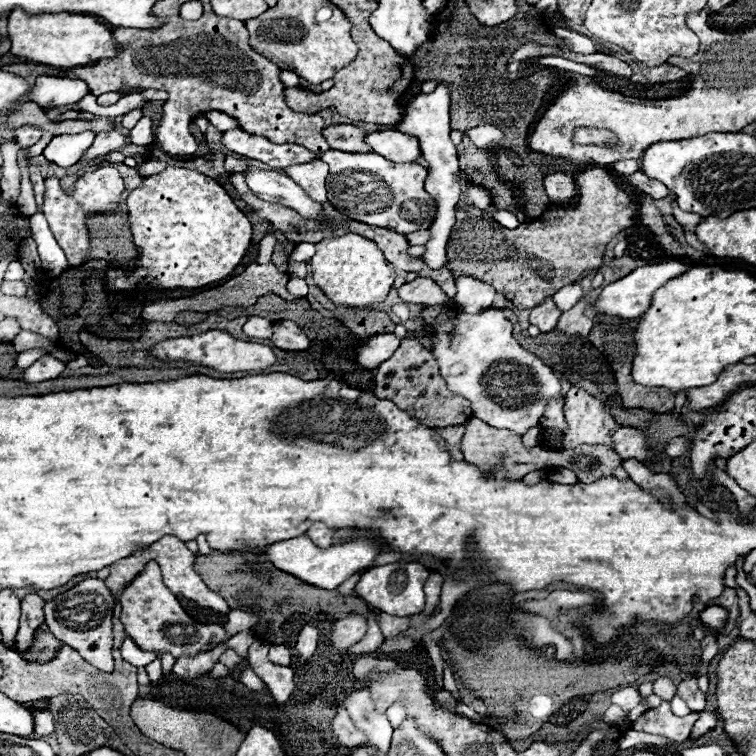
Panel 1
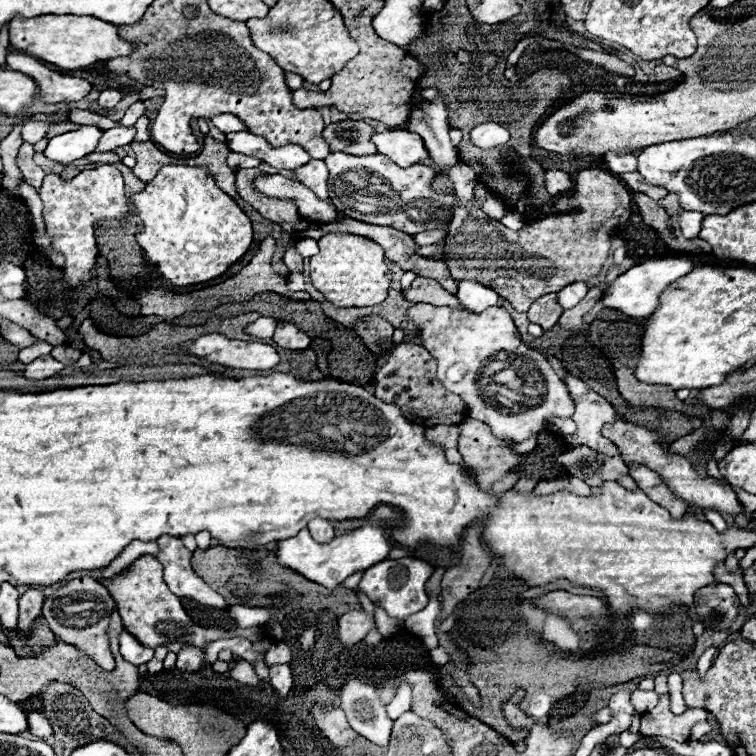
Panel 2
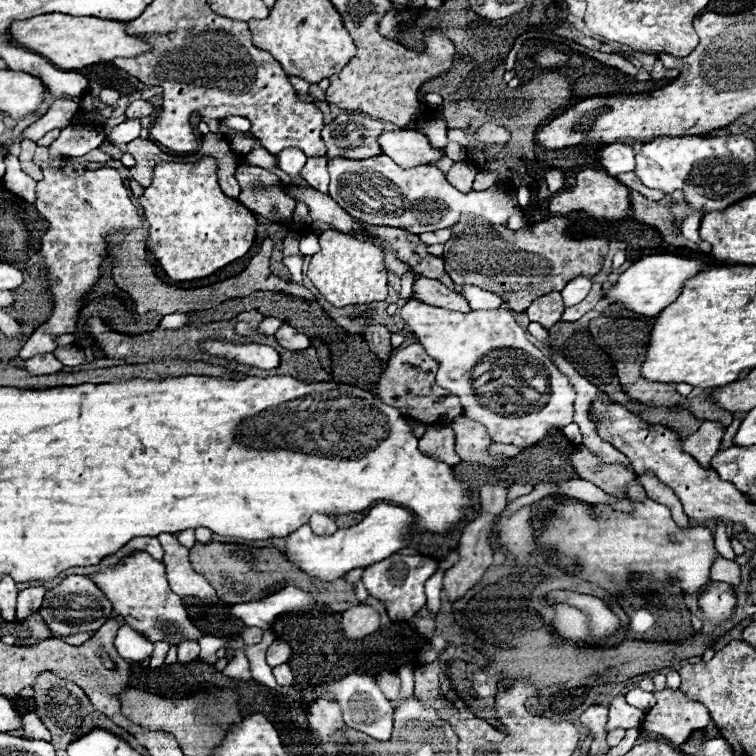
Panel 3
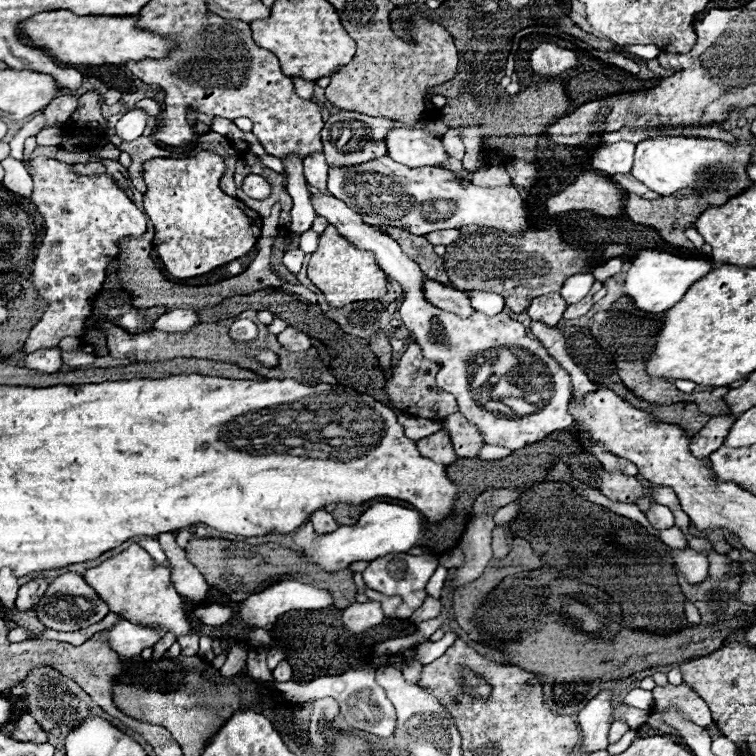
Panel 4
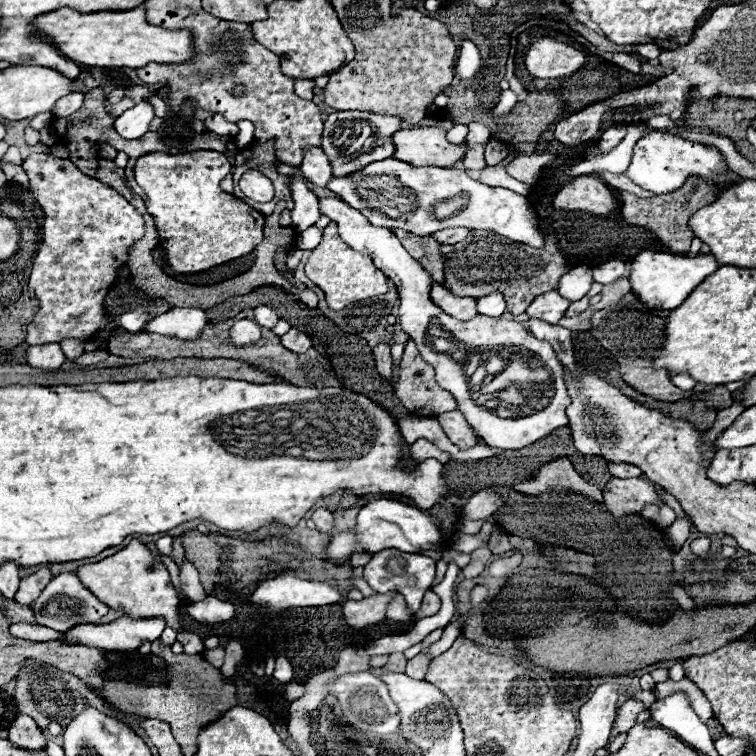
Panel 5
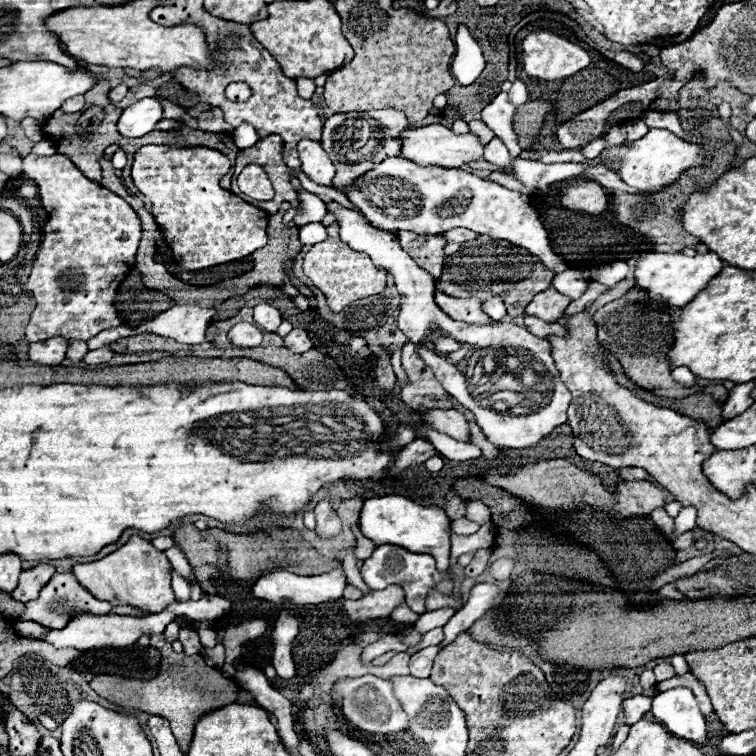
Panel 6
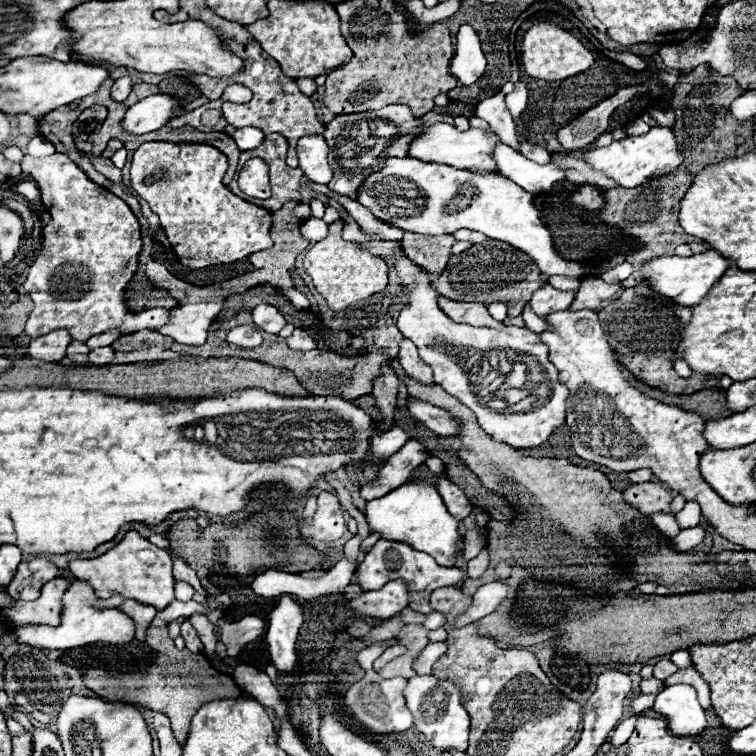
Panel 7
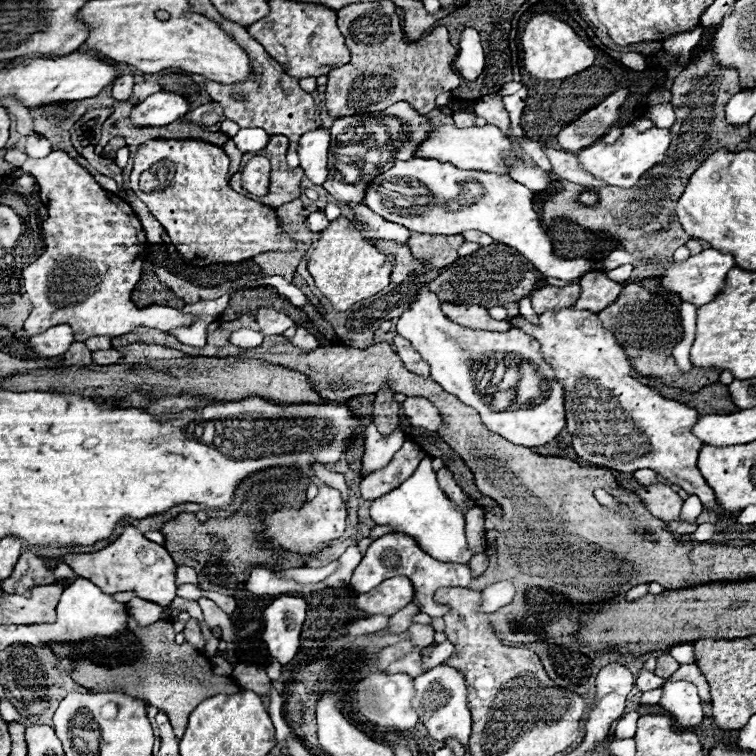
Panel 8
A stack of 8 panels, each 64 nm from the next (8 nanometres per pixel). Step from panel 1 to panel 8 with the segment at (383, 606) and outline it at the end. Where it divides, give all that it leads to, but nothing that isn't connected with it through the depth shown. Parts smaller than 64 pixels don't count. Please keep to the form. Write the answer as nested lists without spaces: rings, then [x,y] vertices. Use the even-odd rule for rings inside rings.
[[[386,534],[386,536],[374,540],[370,544],[370,548],[366,550],[362,562],[354,570],[350,584],[358,592],[368,592],[368,590],[376,588],[376,584],[382,584],[382,580],[392,578],[392,576],[408,576],[408,580],[412,580],[412,586],[414,586],[414,600],[412,602],[420,608],[420,612],[426,612],[432,618],[444,616],[444,612],[446,612],[446,606],[440,606],[432,600],[432,596],[438,588],[468,586],[468,582],[472,580],[470,568],[466,564],[438,562],[432,556],[428,556],[426,552],[422,552],[418,548],[418,544],[414,542],[414,538],[404,536],[404,534]]]

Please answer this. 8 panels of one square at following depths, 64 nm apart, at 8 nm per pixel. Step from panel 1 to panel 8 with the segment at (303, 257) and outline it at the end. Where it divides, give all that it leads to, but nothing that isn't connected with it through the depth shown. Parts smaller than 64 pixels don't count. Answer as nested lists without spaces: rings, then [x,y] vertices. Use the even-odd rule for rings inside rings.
[[[312,212],[312,214],[308,216],[306,224],[308,224],[308,230],[310,230],[312,234],[318,234],[318,232],[322,232],[330,222],[328,222],[328,218],[324,216],[324,212]]]

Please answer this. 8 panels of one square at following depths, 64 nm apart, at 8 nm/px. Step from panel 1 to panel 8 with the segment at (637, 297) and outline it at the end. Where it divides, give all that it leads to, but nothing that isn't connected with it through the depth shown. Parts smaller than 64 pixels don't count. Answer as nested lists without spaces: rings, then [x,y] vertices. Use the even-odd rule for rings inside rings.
[[[710,248],[710,250],[702,250],[700,254],[690,256],[684,262],[676,262],[676,260],[666,262],[664,272],[658,278],[660,278],[660,286],[666,292],[678,294],[684,302],[690,302],[694,306],[702,306],[702,304],[708,304],[708,300],[712,300],[722,290],[726,274],[734,266],[736,266],[736,262],[734,262],[734,258],[730,254],[722,254],[722,252],[714,250],[714,248]]]

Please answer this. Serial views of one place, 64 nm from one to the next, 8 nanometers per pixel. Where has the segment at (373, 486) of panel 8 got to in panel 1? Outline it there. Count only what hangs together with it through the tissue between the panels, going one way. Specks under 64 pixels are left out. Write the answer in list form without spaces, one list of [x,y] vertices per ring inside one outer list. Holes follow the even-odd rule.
[[[460,426],[460,428],[436,428],[436,432],[446,440],[450,456],[452,456],[454,460],[460,460],[460,458],[462,458],[460,440],[462,440],[462,436],[464,436],[464,426]]]

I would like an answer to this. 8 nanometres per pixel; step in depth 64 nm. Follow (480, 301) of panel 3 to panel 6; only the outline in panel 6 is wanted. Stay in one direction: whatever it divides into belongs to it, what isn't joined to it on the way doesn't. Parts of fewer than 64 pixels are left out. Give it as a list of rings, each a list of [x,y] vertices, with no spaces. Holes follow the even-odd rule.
[[[492,296],[490,300],[482,302],[482,308],[484,308],[484,312],[488,312],[488,316],[490,316],[492,320],[502,320],[502,316],[506,314],[506,306],[504,306],[504,302],[500,300],[500,296]]]

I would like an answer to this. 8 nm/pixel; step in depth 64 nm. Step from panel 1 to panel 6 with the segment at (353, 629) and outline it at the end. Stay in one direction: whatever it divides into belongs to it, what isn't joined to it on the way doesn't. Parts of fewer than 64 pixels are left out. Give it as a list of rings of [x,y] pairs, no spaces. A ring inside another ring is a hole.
[[[388,586],[384,590],[372,590],[360,600],[346,600],[344,610],[354,624],[378,620],[390,616],[390,612],[404,602],[404,590],[400,586]]]

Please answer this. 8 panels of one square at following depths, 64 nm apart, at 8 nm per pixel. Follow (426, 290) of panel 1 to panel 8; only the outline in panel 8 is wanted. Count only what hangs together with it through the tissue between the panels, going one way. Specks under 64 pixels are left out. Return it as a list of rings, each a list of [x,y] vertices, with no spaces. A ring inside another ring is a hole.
[[[442,302],[442,312],[456,324],[468,326],[468,328],[480,328],[480,330],[490,330],[490,332],[502,332],[508,330],[510,324],[504,320],[492,320],[488,316],[488,310],[484,306],[468,306],[468,304],[450,304]]]

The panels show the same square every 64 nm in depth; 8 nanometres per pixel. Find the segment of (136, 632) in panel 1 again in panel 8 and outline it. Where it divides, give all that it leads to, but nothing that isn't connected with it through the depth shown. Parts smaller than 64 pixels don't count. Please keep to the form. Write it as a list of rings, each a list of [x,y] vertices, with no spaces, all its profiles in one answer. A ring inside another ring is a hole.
[[[126,526],[122,536],[104,550],[98,550],[94,554],[68,554],[64,562],[78,576],[92,580],[102,592],[108,594],[134,592],[138,598],[154,602],[164,608],[176,598],[176,584],[174,584],[176,564],[172,556],[166,552],[164,546],[146,540],[134,526]]]

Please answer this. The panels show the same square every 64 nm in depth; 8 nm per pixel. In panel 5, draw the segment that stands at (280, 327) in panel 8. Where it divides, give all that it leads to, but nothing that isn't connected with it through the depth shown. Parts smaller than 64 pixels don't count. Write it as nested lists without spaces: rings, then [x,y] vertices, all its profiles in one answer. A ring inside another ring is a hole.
[[[258,306],[254,308],[254,316],[256,316],[256,322],[258,326],[264,326],[264,328],[274,328],[274,324],[278,322],[278,316],[272,308],[268,306]]]

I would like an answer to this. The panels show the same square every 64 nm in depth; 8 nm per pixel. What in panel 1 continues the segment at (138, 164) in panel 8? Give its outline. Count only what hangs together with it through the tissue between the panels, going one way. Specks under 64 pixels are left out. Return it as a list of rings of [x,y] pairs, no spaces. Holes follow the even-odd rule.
[[[170,166],[160,174],[144,178],[142,186],[134,188],[126,198],[126,208],[140,258],[132,270],[108,266],[106,286],[110,294],[122,292],[140,296],[140,292],[154,290],[202,288],[226,278],[240,264],[250,246],[250,220],[216,180],[196,170]]]

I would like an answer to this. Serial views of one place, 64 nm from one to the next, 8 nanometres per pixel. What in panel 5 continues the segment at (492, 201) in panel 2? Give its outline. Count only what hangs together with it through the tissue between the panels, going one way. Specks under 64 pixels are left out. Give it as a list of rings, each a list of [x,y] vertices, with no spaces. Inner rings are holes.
[[[384,158],[380,162],[368,164],[352,176],[334,176],[326,188],[352,208],[360,210],[372,226],[404,228],[408,232],[416,232],[416,236],[430,236],[432,232],[444,228],[462,226],[476,230],[494,230],[500,236],[530,244],[534,248],[544,246],[536,214],[528,206],[524,196],[508,188],[492,188],[480,184],[464,170],[438,166],[416,168],[394,158]]]

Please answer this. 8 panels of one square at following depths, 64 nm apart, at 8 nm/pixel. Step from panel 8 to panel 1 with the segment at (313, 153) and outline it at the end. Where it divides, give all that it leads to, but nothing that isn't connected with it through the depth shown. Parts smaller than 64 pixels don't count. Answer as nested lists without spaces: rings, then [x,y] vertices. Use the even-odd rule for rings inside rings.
[[[312,160],[308,164],[294,164],[284,168],[284,174],[288,174],[300,188],[316,202],[326,202],[326,176],[328,176],[328,164],[322,160]]]

